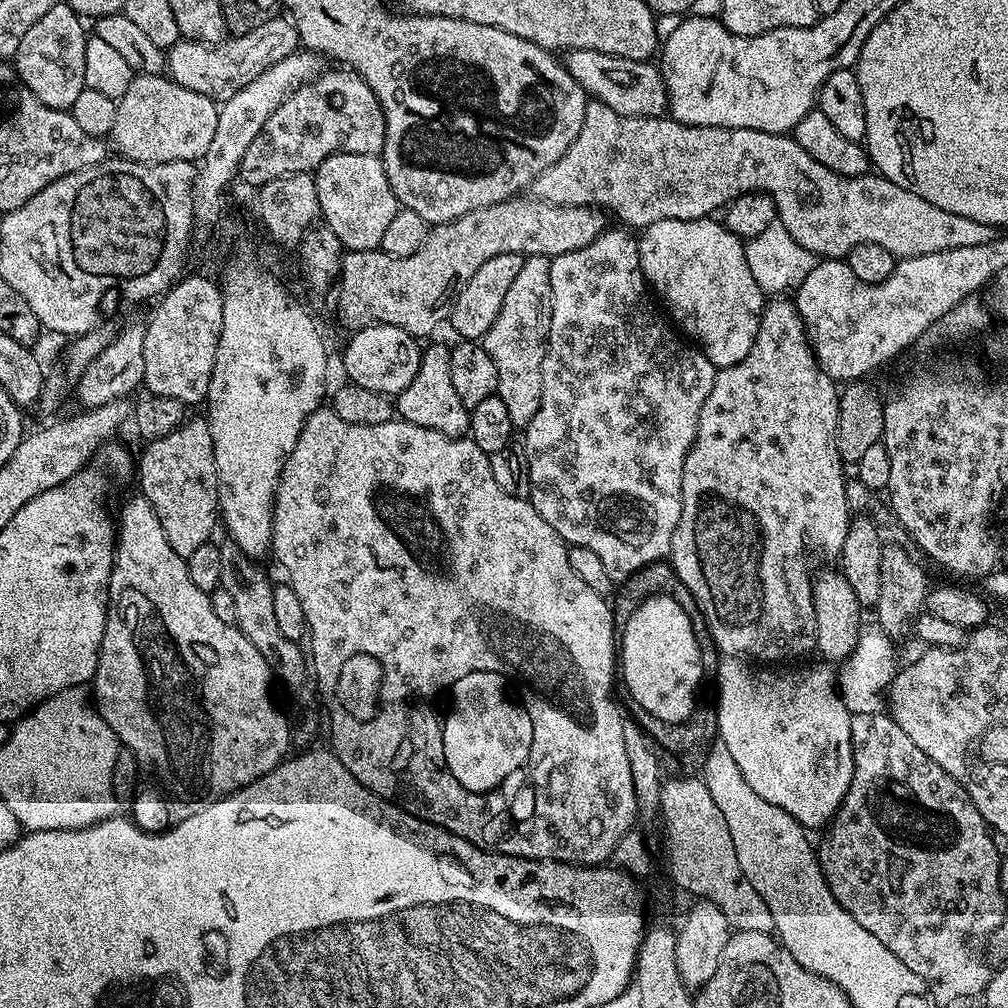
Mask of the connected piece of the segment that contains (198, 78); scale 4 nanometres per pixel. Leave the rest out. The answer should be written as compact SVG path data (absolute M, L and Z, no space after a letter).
M280 19L267 20L262 26L250 30L250 34L232 36L227 42L219 44L201 44L199 40L181 38L167 49L167 75L176 84L206 94L212 100L226 101L238 94L242 86L250 86L250 82L254 82L254 78L258 78L270 66L282 62L291 52L297 51L296 25L291 19Z

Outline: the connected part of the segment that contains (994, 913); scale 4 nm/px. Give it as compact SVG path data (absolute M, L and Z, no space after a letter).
M879 711L853 716L850 722L850 738L854 754L854 774L850 778L850 790L827 825L823 833L824 841L818 844L820 869L824 872L826 882L842 910L846 910L846 914L850 914L850 918L854 918L854 922L858 922L862 930L870 930L870 934L874 934L874 938L878 938L878 942L882 942L882 946L886 946L886 950L890 950L890 954L894 954L898 962L906 962L906 966L910 966L910 970L914 970L914 974L918 974L918 978L922 978L931 991L933 988L938 995L945 996L948 1000L964 1000L967 996L979 997L993 974L993 969L988 968L987 962L984 961L984 940L986 944L996 927L1006 919L1006 894L1000 889L1002 852L1001 849L996 849L997 837L990 831L988 823L984 821L966 790L962 790L958 781L950 778L950 774L946 774L942 766L938 766L938 762L926 758L926 754L922 754L922 750L914 746L913 740L903 732L898 722L892 720L891 715Z

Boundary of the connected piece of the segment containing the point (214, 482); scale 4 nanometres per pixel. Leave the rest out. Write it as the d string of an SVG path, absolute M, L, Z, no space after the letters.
M185 419L174 431L157 440L147 441L143 445L144 453L138 456L138 476L140 472L139 491L148 499L154 514L158 514L158 522L162 522L162 531L166 534L166 542L174 546L174 554L188 557L198 550L198 546L209 543L213 539L212 531L218 528L220 511L220 479L214 462L214 442L208 429L207 419Z

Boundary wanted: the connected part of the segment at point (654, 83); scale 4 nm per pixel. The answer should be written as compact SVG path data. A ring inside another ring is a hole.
M571 49L566 56L568 72L582 86L589 97L600 100L610 110L623 116L665 115L668 106L668 91L664 75L655 63L646 60L618 58L614 54L602 54L598 50Z

